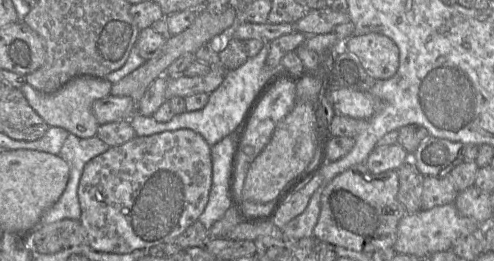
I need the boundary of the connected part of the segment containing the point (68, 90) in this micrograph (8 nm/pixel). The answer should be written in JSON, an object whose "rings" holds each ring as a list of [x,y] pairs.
{"rings":[[[78,76],[51,94],[41,93],[27,83],[20,90],[29,105],[49,127],[62,127],[69,133],[85,139],[96,136],[99,127],[99,123],[93,114],[92,105],[96,100],[110,95],[111,87],[112,83],[105,78]]]}

